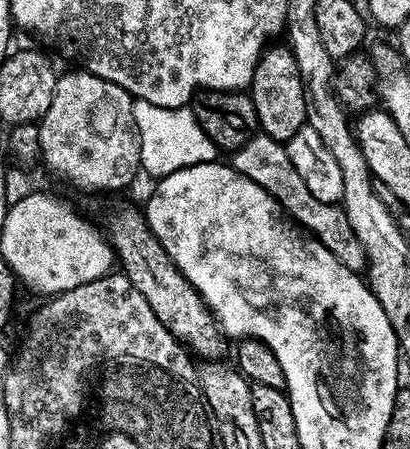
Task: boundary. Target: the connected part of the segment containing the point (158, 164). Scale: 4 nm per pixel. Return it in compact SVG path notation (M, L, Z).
M139 99L134 104L134 124L140 141L141 170L153 177L176 173L197 163L212 163L219 158L219 148L204 133L193 110L186 107L164 109Z

